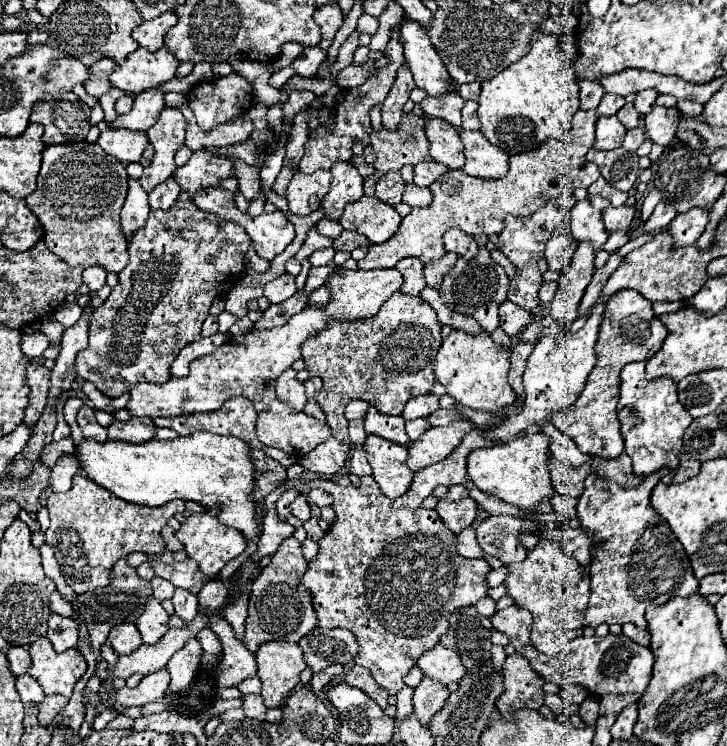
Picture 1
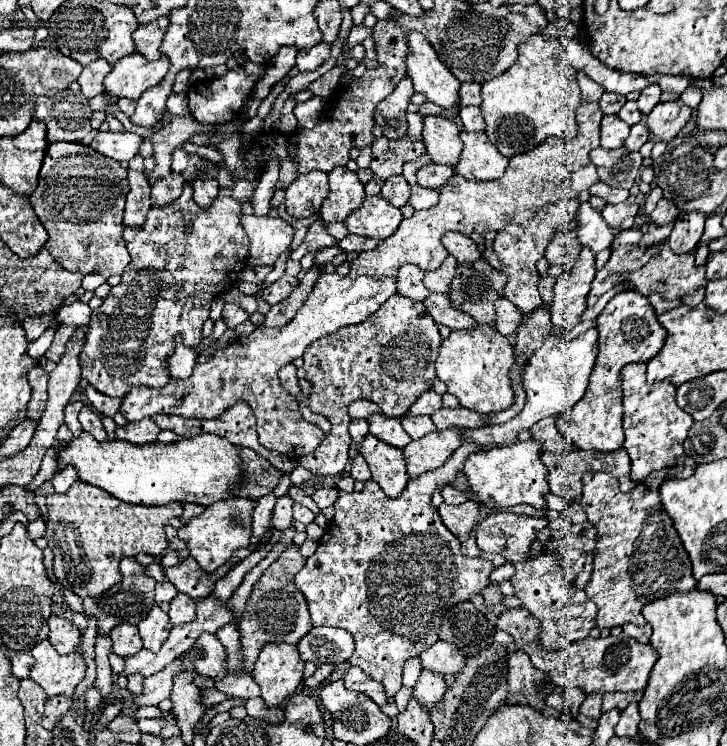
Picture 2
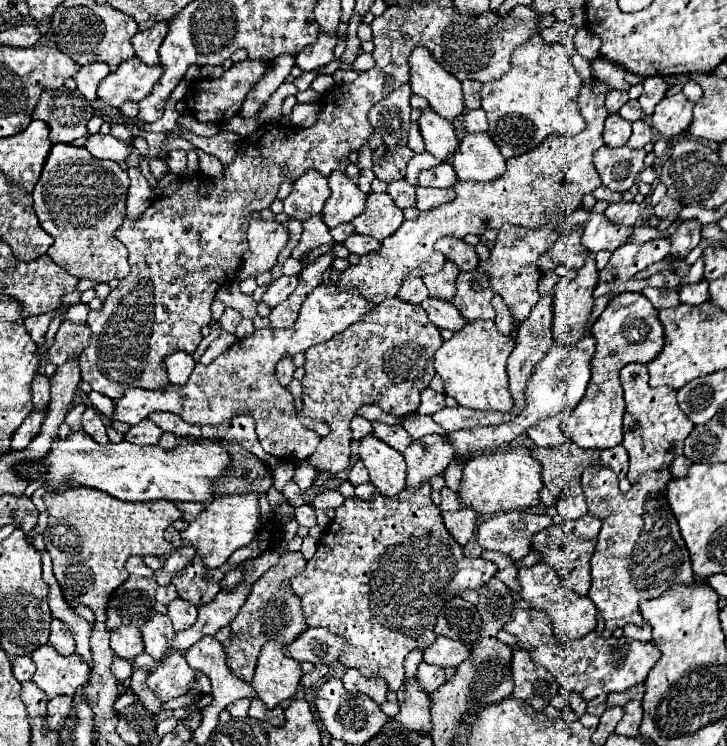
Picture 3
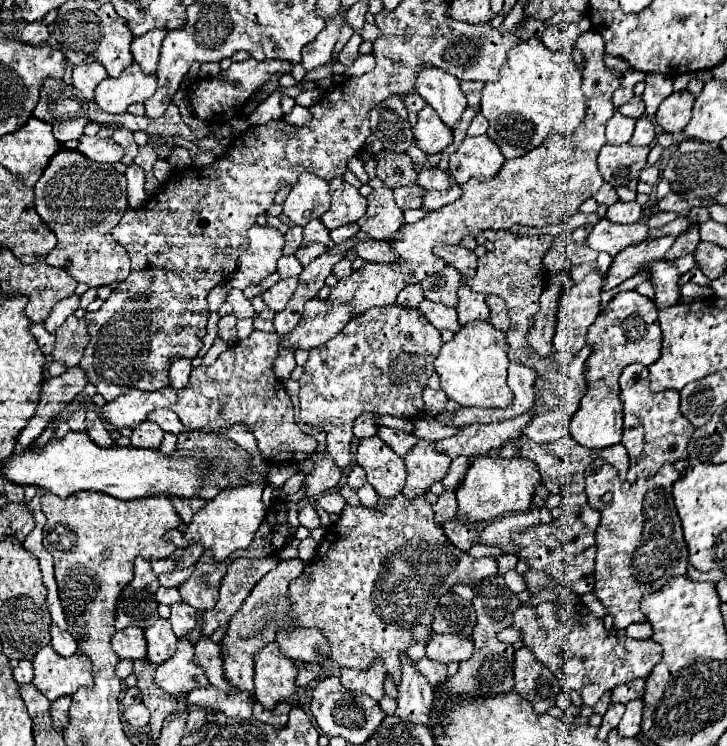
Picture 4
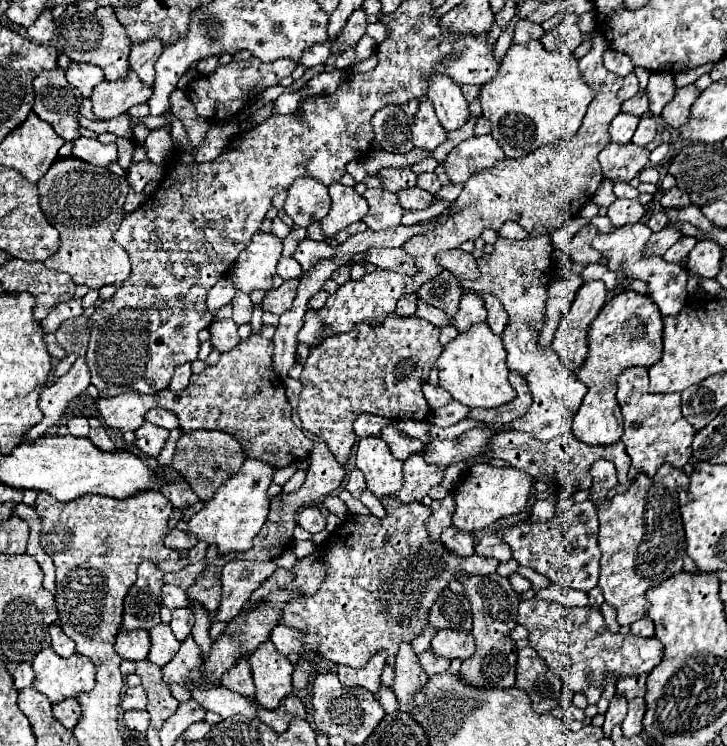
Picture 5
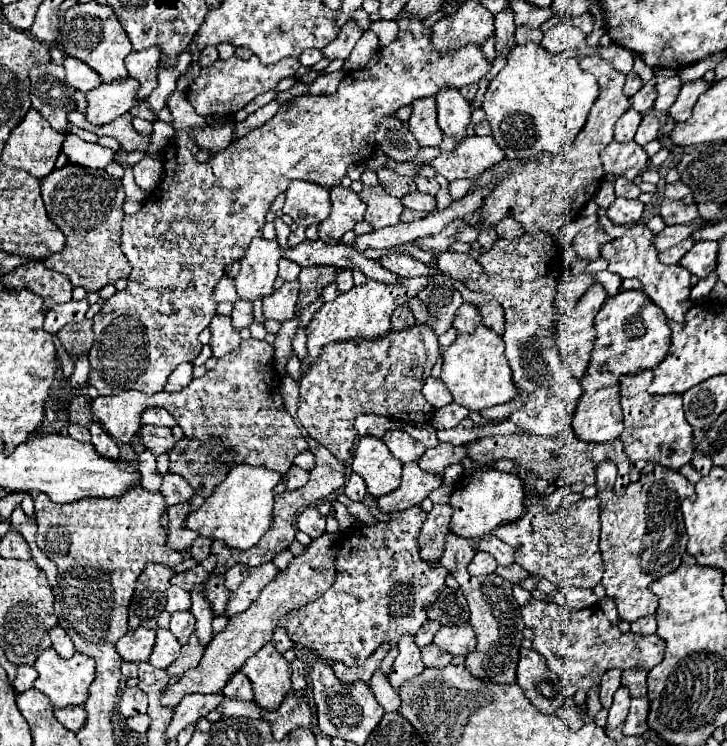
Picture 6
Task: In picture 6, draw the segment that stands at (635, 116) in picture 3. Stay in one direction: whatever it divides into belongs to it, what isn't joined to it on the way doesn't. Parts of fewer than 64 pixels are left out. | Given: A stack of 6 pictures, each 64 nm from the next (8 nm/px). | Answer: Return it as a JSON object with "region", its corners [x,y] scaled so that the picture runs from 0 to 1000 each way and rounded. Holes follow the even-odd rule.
{"region":[[[894,107],[891,113],[886,113],[869,131],[867,131],[867,145],[880,150],[880,153],[889,153],[894,145],[897,145],[897,134],[902,131],[902,123],[900,123],[900,110]]]}

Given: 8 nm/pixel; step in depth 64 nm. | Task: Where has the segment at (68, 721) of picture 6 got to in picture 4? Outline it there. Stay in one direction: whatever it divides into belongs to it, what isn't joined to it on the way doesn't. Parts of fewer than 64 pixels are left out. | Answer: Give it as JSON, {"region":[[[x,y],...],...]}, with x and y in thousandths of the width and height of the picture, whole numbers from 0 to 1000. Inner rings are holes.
{"region":[[[96,933],[80,936],[72,941],[69,946],[69,962],[72,962],[72,973],[85,979],[88,971],[94,971],[94,949],[96,949]]]}

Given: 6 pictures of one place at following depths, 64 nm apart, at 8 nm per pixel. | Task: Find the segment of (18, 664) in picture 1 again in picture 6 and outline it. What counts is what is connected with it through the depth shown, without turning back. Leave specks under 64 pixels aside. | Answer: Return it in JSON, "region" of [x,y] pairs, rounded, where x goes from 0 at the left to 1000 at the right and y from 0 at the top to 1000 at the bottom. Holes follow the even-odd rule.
{"region":[[[33,890],[33,893],[25,893],[25,903],[22,903],[22,909],[19,909],[17,917],[19,917],[22,928],[33,928],[33,925],[44,922],[47,912],[50,912],[50,898],[44,893]]]}

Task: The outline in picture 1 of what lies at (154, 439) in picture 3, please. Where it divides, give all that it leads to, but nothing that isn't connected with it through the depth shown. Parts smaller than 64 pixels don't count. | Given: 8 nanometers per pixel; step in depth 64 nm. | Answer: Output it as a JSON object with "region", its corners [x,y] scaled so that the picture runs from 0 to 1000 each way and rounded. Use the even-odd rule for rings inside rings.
{"region":[[[179,560],[173,566],[157,563],[149,574],[149,587],[151,590],[171,590],[179,595],[195,595],[212,587],[215,571],[206,560]]]}

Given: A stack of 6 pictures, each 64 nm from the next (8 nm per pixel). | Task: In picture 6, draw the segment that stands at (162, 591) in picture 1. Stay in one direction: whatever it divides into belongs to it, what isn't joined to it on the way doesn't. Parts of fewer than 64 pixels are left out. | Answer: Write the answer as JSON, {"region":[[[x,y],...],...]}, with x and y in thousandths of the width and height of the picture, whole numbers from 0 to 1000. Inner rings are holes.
{"region":[[[234,786],[228,791],[228,818],[245,820],[245,818],[261,818],[261,796],[245,786]]]}

